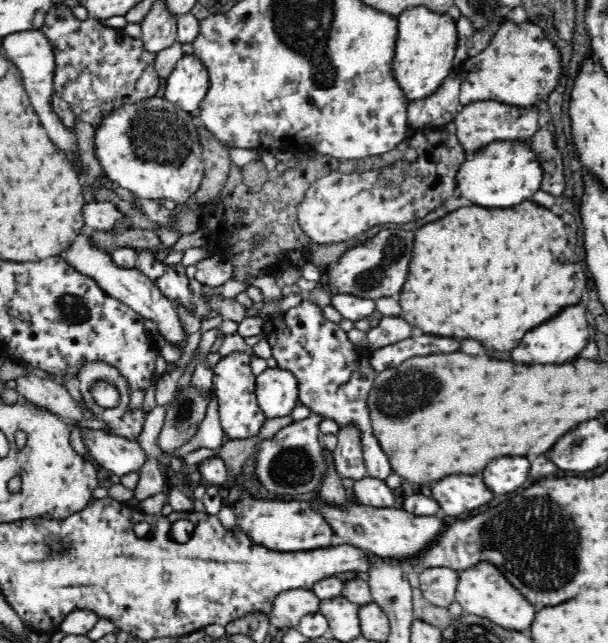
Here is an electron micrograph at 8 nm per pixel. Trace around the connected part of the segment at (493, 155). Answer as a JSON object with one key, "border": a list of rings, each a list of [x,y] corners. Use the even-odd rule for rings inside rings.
{"border":[[[494,141],[469,155],[458,170],[458,190],[464,198],[478,206],[510,208],[532,198],[542,184],[542,166],[538,154],[530,150],[530,142]]]}

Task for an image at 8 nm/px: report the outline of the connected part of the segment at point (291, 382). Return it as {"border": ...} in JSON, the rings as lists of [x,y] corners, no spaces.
{"border":[[[267,368],[255,378],[255,395],[266,419],[290,415],[299,403],[297,378],[281,368]]]}

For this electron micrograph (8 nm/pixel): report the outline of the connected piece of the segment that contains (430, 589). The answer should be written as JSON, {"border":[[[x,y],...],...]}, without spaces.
{"border":[[[446,567],[419,570],[419,589],[424,598],[437,607],[447,608],[455,600],[459,571]]]}

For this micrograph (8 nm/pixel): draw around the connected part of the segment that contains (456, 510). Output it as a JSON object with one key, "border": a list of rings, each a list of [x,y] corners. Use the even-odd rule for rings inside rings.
{"border":[[[458,474],[434,482],[431,497],[439,504],[440,510],[446,512],[444,515],[447,518],[466,518],[466,514],[462,512],[470,512],[478,506],[488,504],[494,498],[494,494],[486,488],[480,476]]]}

